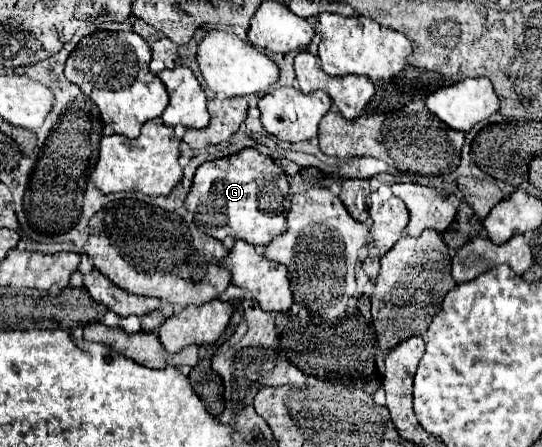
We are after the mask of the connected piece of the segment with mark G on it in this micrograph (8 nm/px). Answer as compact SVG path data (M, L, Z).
M245 148L233 156L201 164L185 198L185 208L193 214L195 224L217 240L231 236L253 246L267 246L287 226L285 216L291 208L287 176L269 156L259 154L255 148Z

